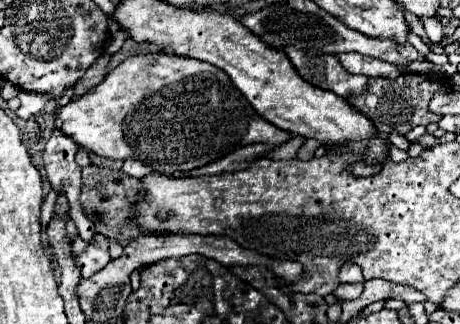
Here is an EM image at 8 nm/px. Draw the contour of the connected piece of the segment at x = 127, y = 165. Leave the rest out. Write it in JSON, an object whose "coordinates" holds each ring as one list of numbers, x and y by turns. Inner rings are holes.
{"coordinates":[[125,159,123,161,123,171,127,173,127,175,131,175,131,177,137,177,137,179,143,179,145,175,149,175,153,169,149,169,149,165,145,165,145,163,141,163,141,161,137,161,137,159]]}

